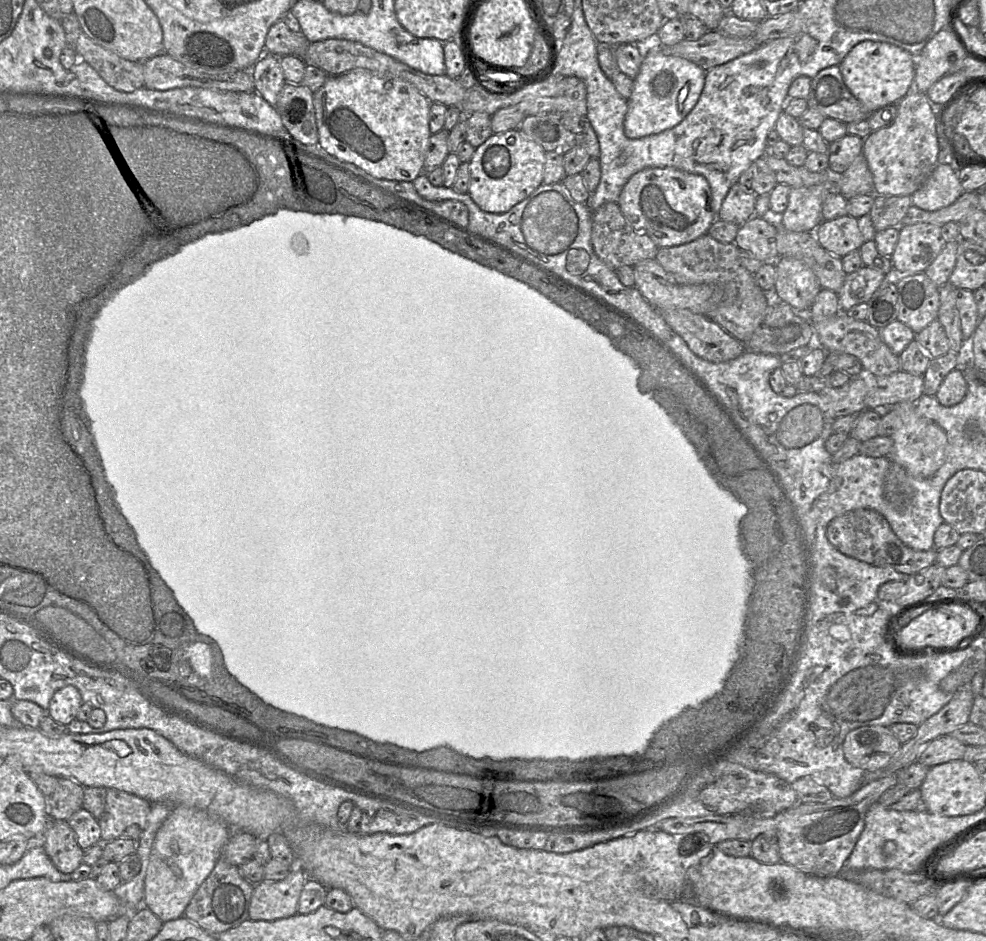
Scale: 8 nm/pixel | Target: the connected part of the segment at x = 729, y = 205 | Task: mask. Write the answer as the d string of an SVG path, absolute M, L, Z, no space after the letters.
M737 182L730 187L717 218L741 225L755 215L755 199L753 192Z

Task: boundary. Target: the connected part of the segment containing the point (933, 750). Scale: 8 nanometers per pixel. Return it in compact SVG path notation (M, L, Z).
M943 735L933 740L917 761L928 767L963 758L966 745L951 735Z

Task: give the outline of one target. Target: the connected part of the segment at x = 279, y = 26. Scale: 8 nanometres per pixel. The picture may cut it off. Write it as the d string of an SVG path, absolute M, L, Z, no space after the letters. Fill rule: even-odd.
M279 20L266 35L265 51L277 57L295 55L303 59L310 43L301 32L291 31L283 20Z

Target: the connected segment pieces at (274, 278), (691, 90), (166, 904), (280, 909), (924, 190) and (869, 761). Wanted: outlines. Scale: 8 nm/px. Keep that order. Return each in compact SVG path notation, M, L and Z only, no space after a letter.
M279 209L279 210L278 210L278 211L276 211L276 212L275 212L275 213L273 213L273 214L270 214L270 215L266 215L266 216L264 216L264 217L262 217L262 218L260 218L260 219L258 219L258 220L255 220L255 221L253 221L253 222L252 222L252 223L250 223L250 224L248 224L248 225L244 225L244 226L241 226L241 227L238 227L238 228L235 228L235 229L233 229L233 230L230 230L230 231L225 231L225 232L221 232L221 233L209 233L209 234L206 234L206 235L204 235L204 236L203 236L203 237L202 237L202 238L200 238L200 239L198 239L198 240L196 240L196 241L193 241L193 242L191 242L191 243L188 243L188 244L186 244L186 245L184 245L184 246L182 246L182 247L181 247L181 248L180 248L180 249L179 249L179 250L178 250L178 251L177 251L177 252L176 252L176 253L175 253L175 254L172 254L172 255L169 255L169 256L166 256L166 257L164 257L164 258L162 258L162 259L160 259L160 260L158 260L158 261L156 261L156 262L154 262L154 263L152 263L152 264L151 264L151 265L150 265L150 266L149 266L149 267L148 267L148 268L147 268L147 270L146 270L146 271L145 271L145 272L144 272L144 273L143 273L143 274L142 274L142 275L141 275L141 276L140 276L140 277L138 277L138 278L137 278L137 279L135 279L135 280L134 280L134 281L132 281L132 282L130 282L130 283L128 283L128 284L127 284L127 285L125 285L125 286L123 286L123 287L121 287L121 288L120 288L120 289L118 289L118 290L117 290L117 291L116 291L116 292L115 292L115 293L114 293L114 294L113 294L113 295L112 295L112 296L111 296L111 297L110 297L110 298L109 298L109 299L108 299L108 300L107 300L107 301L106 301L106 302L105 302L105 303L104 303L104 304L103 304L103 306L102 306L102 307L101 307L101 308L100 308L100 309L99 309L99 311L98 311L98 312L97 312L97 314L96 314L96 316L95 316L95 317L94 317L94 319L93 319L93 320L92 320L92 322L91 322L91 326L90 326L90 334L89 334L89 338L88 338L88 341L87 341L87 345L86 345L86 349L85 349L85 363L84 363L84 369L83 369L83 380L82 380L82 383L81 383L81 386L80 386L80 390L79 390L79 396L80 396L80 398L81 398L81 400L82 400L82 403L83 403L83 405L84 405L84 409L85 409L85 411L86 411L86 414L87 414L87 416L88 416L88 418L89 418L89 420L90 420L90 427L91 427L91 432L92 432L92 435L93 435L93 437L94 437L94 441L95 441L95 444L96 444L96 447L97 447L97 450L98 450L98 453L99 453L99 455L100 455L100 458L101 458L101 461L102 461L102 465L103 465L103 468L104 468L104 472L105 472L105 476L106 476L106 479L107 479L107 481L108 481L108 482L109 482L109 484L110 484L110 485L111 485L111 486L112 486L112 488L113 488L113 490L114 490L114 494L115 494L115 500L116 500L116 503L117 503L117 505L118 505L118 506L119 506L119 508L120 508L120 511L121 511L121 513L122 513L122 514L123 514L123 516L124 516L124 517L125 517L125 518L126 518L126 520L127 520L127 522L128 522L128 523L129 523L129 524L130 524L130 525L131 525L131 527L132 527L132 528L133 528L133 530L134 530L134 532L135 532L135 534L136 534L136 538L137 538L137 542L138 542L138 545L139 545L139 547L140 547L140 548L141 548L141 550L142 550L142 551L143 551L143 553L144 553L144 554L145 554L145 555L146 555L146 557L147 557L147 559L148 559L148 561L149 561L149 562L150 562L150 564L151 564L151 566L152 566L152 567L153 567L153 568L154 568L154 569L155 569L155 570L156 570L156 571L157 571L157 572L158 572L158 573L159 573L159 575L160 575L160 576L161 576L161 578L162 578L162 579L163 579L163 580L164 580L164 581L165 581L165 582L166 582L166 584L167 584L167 585L168 585L168 586L169 586L169 587L170 587L170 588L171 588L171 590L172 590L172 591L173 591L173 592L174 592L174 595L175 595L175 597L176 597L176 599L177 599L177 601L178 601L178 603L179 603L179 605L180 605L180 606L181 606L181 607L182 607L182 608L183 608L183 609L184 609L184 611L185 611L185 612L186 612L186 613L187 613L187 614L188 614L188 615L189 615L189 617L190 617L190 618L191 618L191 619L192 619L192 620L193 620L193 623L194 623L194 625L195 625L195 627L196 627L196 629L197 629L197 630L198 630L198 631L199 631L199 632L200 632L200 633L203 633L203 634L206 634L206 635L208 635L208 636L211 636L211 637L212 637L212 638L213 638L213 639L214 639L214 640L215 640L215 641L216 641L216 642L217 642L217 643L218 643L218 645L219 645L219 646L220 646L220 648L221 648L221 650L222 650L222 653L223 653L223 656L224 656L224 660L225 660L225 663L226 663L226 666L227 666L227 668L228 668L228 670L229 670L229 672L230 672L230 673L231 673L231 674L232 674L232 675L234 675L234 676L235 676L235 677L236 677L236 678L237 678L237 679L238 679L238 680L239 680L239 681L240 681L240 682L241 682L241 683L242 683L242 684L244 684L244 685L245 685L245 686L246 686L246 687L248 687L248 688L249 688L249 689L250 689L250 690L252 690L252 691L253 691L253 692L254 692L254 693L256 693L256 694L257 694L257 695L259 695L259 696L260 696L260 697L261 697L261 698L262 698L262 699L263 699L263 700L264 700L264 701L265 701L265 702L267 702L267 703L268 703L268 704L270 704L270 705L272 705L272 706L274 706L274 707L277 707L277 708L279 708L279 709L281 709L281 710L284 710L284 711L287 711L287 712L291 712L291 713L295 713L295 714L297 714L297 715L300 715L300 716L303 716L303 717L305 717L305 718L308 718L308 719L310 719L310 720L312 720L312 721L314 721L314 722L316 722L316 723L320 723L320 724L323 724L323 725L326 725L326 726L330 726L330 727L338 727L338 728L341 728L341 729L345 729L345 730L351 730L351 731L355 731L355 732L358 732L358 733L359 733L359 734L361 734L361 735L363 735L363 736L366 736L366 737L369 737L369 738L371 738L371 739L372 739L372 740L376 740L376 741L379 741L379 742L391 742L391 743L394 743L394 744L397 744L397 745L400 745L400 746L402 746L402 747L406 747L406 748L409 748L409 749L413 749L413 750L426 750L426 749L430 749L430 748L432 748L432 747L436 747L436 746L438 746L438 745L442 745L442 744L448 744L448 745L450 745L450 746L452 746L452 747L453 747L453 748L454 748L454 749L456 749L456 750L457 750L457 751L459 751L459 752L460 752L460 753L462 753L462 754L466 754L466 755L469 755L469 756L472 756L472 757L474 757L474 758L487 758L487 757L490 757L490 758L493 758L493 759L505 759L505 758L514 758L514 757L519 757L519 758L535 758L535 757L539 757L539 758L546 758L546 759L553 759L553 758L566 758L566 759L569 759L569 760L580 760L580 759L584 759L584 758L587 758L587 757L590 757L590 756L613 756L613 755L638 755L638 754L642 754L642 753L643 753L643 752L644 752L644 751L645 751L645 749L646 749L646 747L647 747L647 744L648 744L648 742L649 742L649 740L650 740L650 738L651 738L651 737L652 737L652 735L653 735L653 733L654 733L654 732L655 732L655 731L656 731L656 729L657 729L657 728L658 728L658 727L659 727L659 726L660 726L660 725L661 725L661 724L662 724L662 723L664 723L664 722L665 722L665 721L666 721L666 720L668 720L668 719L669 719L669 718L671 718L671 717L673 717L673 716L674 716L674 715L676 715L676 714L677 714L677 713L678 713L678 712L680 712L680 711L681 711L681 710L682 710L682 709L683 709L683 708L684 708L684 707L687 707L687 706L697 706L697 705L698 705L698 704L700 704L700 703L701 703L701 702L703 702L703 701L705 701L705 700L707 700L707 699L709 699L709 698L710 698L710 697L712 697L712 696L714 696L714 695L715 695L715 694L716 694L716 693L718 693L718 692L719 692L719 691L720 691L720 690L721 690L721 688L722 688L722 687L723 687L723 684L724 684L724 681L725 681L725 678L726 678L726 676L727 676L727 674L728 674L728 672L729 672L729 670L730 670L730 669L731 669L731 667L732 667L732 665L733 665L733 663L734 663L734 662L735 662L735 660L736 660L736 657L737 657L737 654L738 654L738 649L739 649L739 645L740 645L740 641L741 641L741 637L742 637L742 632L743 632L743 626L744 626L744 621L745 621L745 614L746 614L746 607L747 607L747 603L748 603L748 599L749 599L749 596L750 596L750 592L751 592L751 578L750 578L750 573L749 573L749 569L748 569L748 564L747 564L747 562L746 562L746 560L745 560L745 558L744 558L744 557L743 557L743 555L742 555L742 553L741 553L741 550L740 550L740 547L739 547L739 541L738 541L738 533L737 533L737 524L738 524L738 521L739 521L739 520L740 520L740 518L741 518L741 517L742 517L742 516L743 516L743 515L744 515L744 514L745 514L745 512L746 512L746 508L745 508L745 506L744 506L744 505L743 505L743 504L741 504L741 503L739 503L739 502L738 502L738 501L737 501L737 500L736 500L736 499L735 499L735 498L734 498L734 497L733 497L733 496L732 496L732 495L731 495L731 494L730 494L730 493L729 493L729 492L727 492L727 491L725 491L725 490L724 490L724 489L722 489L722 488L721 488L721 487L720 487L720 486L719 486L719 485L718 485L718 484L717 484L717 482L716 482L716 481L715 481L715 480L714 480L714 479L713 479L713 478L712 478L712 477L711 477L711 475L710 475L710 473L709 473L709 472L708 472L708 470L707 470L707 469L706 469L706 467L705 467L705 465L704 465L704 464L703 464L703 462L702 462L702 461L701 461L701 460L700 460L700 459L699 459L699 457L698 457L698 456L697 456L697 454L696 454L696 451L695 451L695 449L694 449L694 448L693 448L693 446L692 446L692 445L691 445L691 444L690 444L690 443L689 443L689 442L688 442L688 440L687 440L687 439L686 439L686 438L685 438L685 436L684 436L684 435L683 435L683 433L682 433L682 432L681 432L681 430L680 430L680 429L679 429L679 427L678 427L678 426L677 426L677 425L676 425L676 424L675 424L675 423L674 423L674 422L673 422L673 421L672 421L672 420L671 420L671 419L670 419L670 418L669 418L669 416L668 416L668 415L667 415L667 414L666 414L666 412L665 412L665 411L664 411L664 409L663 409L663 408L662 408L662 407L661 407L661 406L660 406L660 405L659 405L659 404L658 404L658 403L657 403L657 402L656 402L656 401L655 401L655 400L654 400L654 399L653 399L653 398L651 398L651 397L650 397L650 396L649 396L649 395L643 395L643 394L641 394L641 393L640 393L640 392L639 392L639 391L638 391L638 390L637 390L637 378L638 378L638 377L639 377L639 368L638 368L638 367L637 367L637 366L636 366L636 365L635 365L635 364L634 364L634 363L633 363L633 361L632 361L632 360L631 360L631 359L630 359L630 358L628 358L628 357L627 357L627 356L626 356L626 355L624 355L624 354L623 354L623 353L621 353L621 352L620 352L620 351L617 351L617 350L616 350L616 349L615 349L615 348L614 348L614 347L613 347L613 346L612 346L612 345L611 345L611 344L610 344L610 342L609 342L609 340L608 340L608 338L607 338L607 337L605 337L605 336L604 336L604 335L602 335L602 334L600 334L600 333L598 333L598 332L596 332L596 331L594 331L594 330L593 330L593 329L592 329L592 328L591 328L591 327L590 327L590 326L589 326L589 325L588 325L588 324L587 324L587 323L585 323L585 322L584 322L584 321L583 321L583 320L581 320L581 319L578 319L578 318L576 318L576 317L573 317L573 316L572 316L572 315L570 315L570 314L569 314L569 313L568 313L568 312L566 312L566 311L564 311L564 310L563 310L563 309L561 309L561 308L560 308L560 307L558 307L558 306L557 306L557 305L555 305L555 304L554 304L554 303L552 303L552 302L551 302L551 301L550 301L550 300L549 300L549 299L547 299L547 298L546 298L546 297L545 297L545 296L543 296L543 295L542 295L542 294L541 294L541 293L539 293L539 292L537 292L537 291L536 291L536 290L534 290L534 289L532 289L532 288L530 288L530 287L528 287L528 286L527 286L527 285L526 285L526 284L524 284L524 283L521 283L521 282L519 282L519 281L517 281L517 280L515 280L515 279L512 279L512 278L510 278L510 277L507 277L507 276L504 276L504 275L502 275L502 274L500 274L500 273L498 273L498 272L497 272L497 271L494 271L494 270L490 270L490 269L488 269L488 268L485 268L485 267L482 267L482 266L480 266L480 265L478 265L478 264L476 264L476 263L474 263L474 262L472 262L472 261L470 261L470 260L467 260L467 259L465 259L465 258L463 258L463 257L461 257L461 256L459 256L459 255L457 255L457 254L453 254L453 253L451 253L451 252L449 252L449 251L447 251L447 250L445 250L445 249L443 249L443 248L441 248L441 247L440 247L440 246L439 246L439 245L437 245L437 244L435 244L435 243L433 243L433 242L431 242L431 241L429 241L429 240L427 240L427 239L426 239L426 238L423 238L423 237L415 237L415 236L413 236L413 235L412 235L412 234L410 234L410 233L408 233L408 232L405 232L405 231L401 231L401 230L398 230L398 229L396 229L396 228L393 228L393 227L391 227L391 226L388 226L388 225L386 225L386 224L383 224L383 223L378 223L378 222L373 222L373 221L370 221L370 220L366 220L366 219L361 219L361 218L356 218L356 217L348 217L348 216L343 216L343 215L341 215L341 214L335 214L335 215L327 215L327 214L311 214L311 213L307 213L307 212L302 212L302 211L293 211L293 210L289 210L289 209Z
M648 44L628 100L624 132L628 138L639 139L658 134L679 124L695 107L705 84L706 71L697 64L669 55L660 47Z
M173 807L158 829L144 882L143 905L163 923L179 918L198 887L213 870L231 835L230 828L204 811Z
M297 865L282 880L262 880L254 885L248 919L273 921L298 913L299 897L307 878Z
M937 164L929 177L912 195L912 205L936 211L953 204L964 193L958 171L948 164Z
M861 726L847 733L843 741L845 759L854 767L872 771L887 765L902 744L885 726Z

